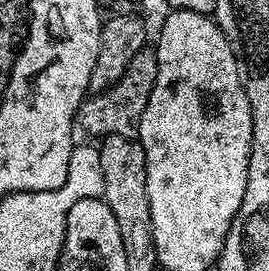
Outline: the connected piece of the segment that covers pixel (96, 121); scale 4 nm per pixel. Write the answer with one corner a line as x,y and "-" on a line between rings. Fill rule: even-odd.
144,46
140,52
133,54
129,66
125,66
125,74
117,78
113,86
103,92
91,94
79,105
77,113
78,127
83,127
91,136
102,138
105,136
134,137
139,130
139,119
149,102
149,94
157,82
157,58
155,49

